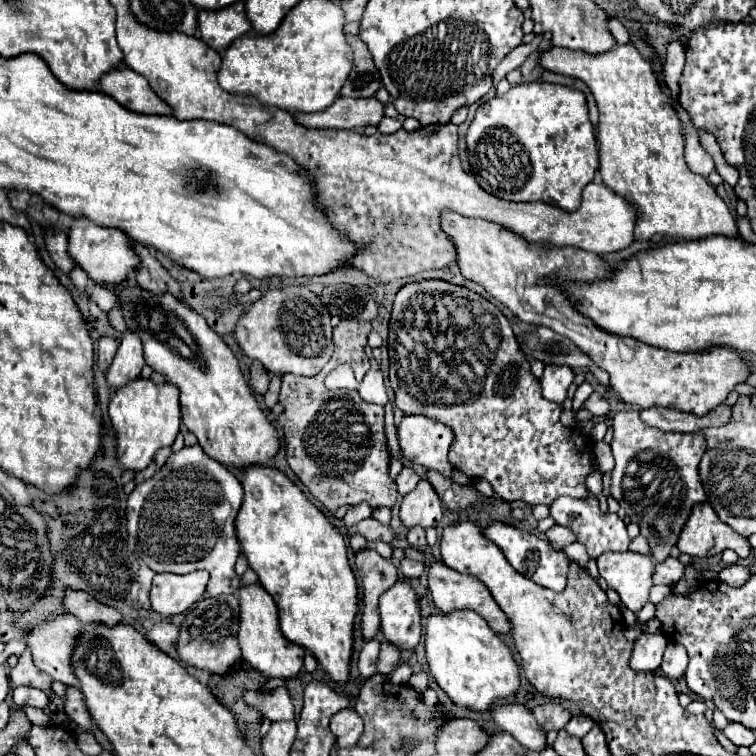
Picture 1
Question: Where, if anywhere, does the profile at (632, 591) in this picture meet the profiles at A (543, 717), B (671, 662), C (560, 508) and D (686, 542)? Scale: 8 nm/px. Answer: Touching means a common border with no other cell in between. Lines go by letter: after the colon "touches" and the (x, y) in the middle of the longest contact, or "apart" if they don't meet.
A: apart
B: apart
C: touches (611, 551)
D: apart

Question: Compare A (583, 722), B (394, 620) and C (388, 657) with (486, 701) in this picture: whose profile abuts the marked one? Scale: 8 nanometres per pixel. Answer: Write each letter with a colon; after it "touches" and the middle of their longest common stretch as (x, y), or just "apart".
A: apart
B: touches (423, 632)
C: apart

